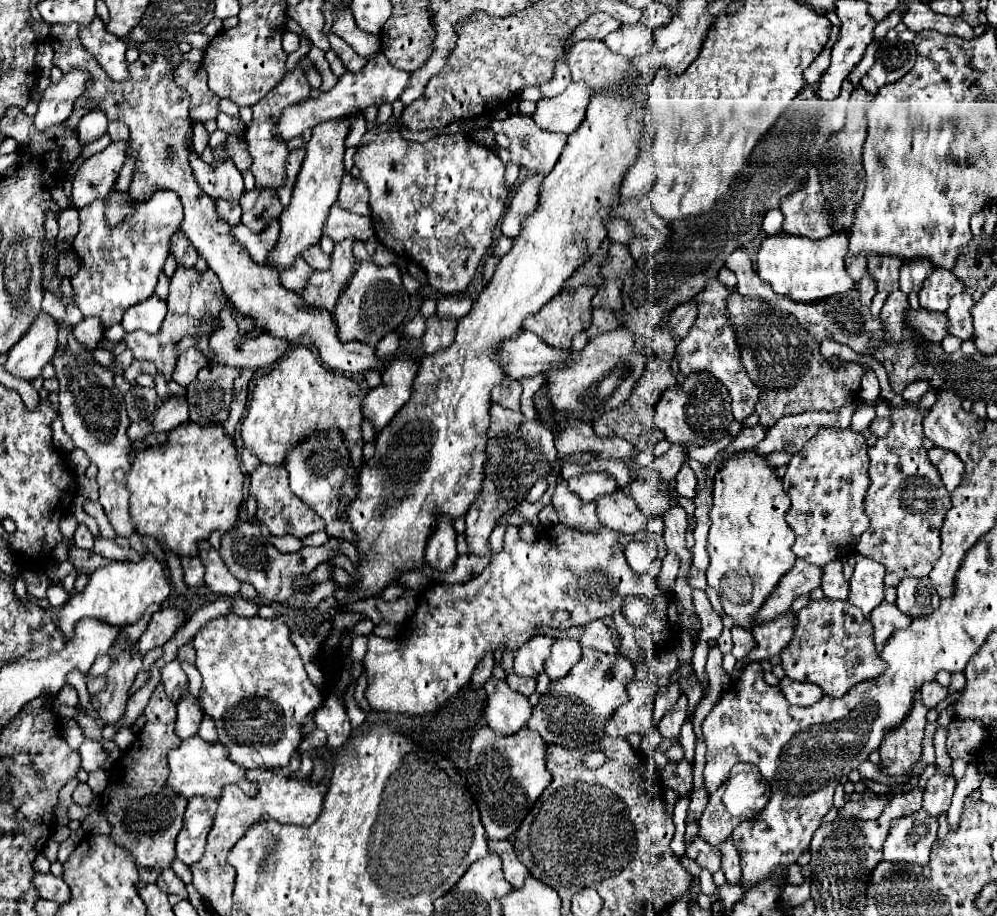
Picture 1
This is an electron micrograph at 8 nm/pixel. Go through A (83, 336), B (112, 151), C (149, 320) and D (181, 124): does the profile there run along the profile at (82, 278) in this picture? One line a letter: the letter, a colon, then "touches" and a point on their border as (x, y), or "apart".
A: touches (98, 318)
B: touches (92, 201)
C: touches (134, 304)
D: touches (175, 193)

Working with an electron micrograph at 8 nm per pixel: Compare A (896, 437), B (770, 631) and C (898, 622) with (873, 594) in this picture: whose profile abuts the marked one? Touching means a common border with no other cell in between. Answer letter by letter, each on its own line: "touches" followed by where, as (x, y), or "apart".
A: touches (876, 562)
B: apart
C: touches (874, 608)

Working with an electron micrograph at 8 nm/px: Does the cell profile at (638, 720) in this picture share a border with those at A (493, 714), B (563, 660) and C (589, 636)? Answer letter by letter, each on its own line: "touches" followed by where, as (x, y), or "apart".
A: apart
B: apart
C: apart

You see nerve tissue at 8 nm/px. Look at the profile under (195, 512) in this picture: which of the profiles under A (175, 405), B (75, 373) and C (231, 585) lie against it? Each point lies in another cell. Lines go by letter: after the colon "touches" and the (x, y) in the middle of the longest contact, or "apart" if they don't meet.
A: touches (179, 424)
B: touches (129, 497)
C: touches (198, 546)

